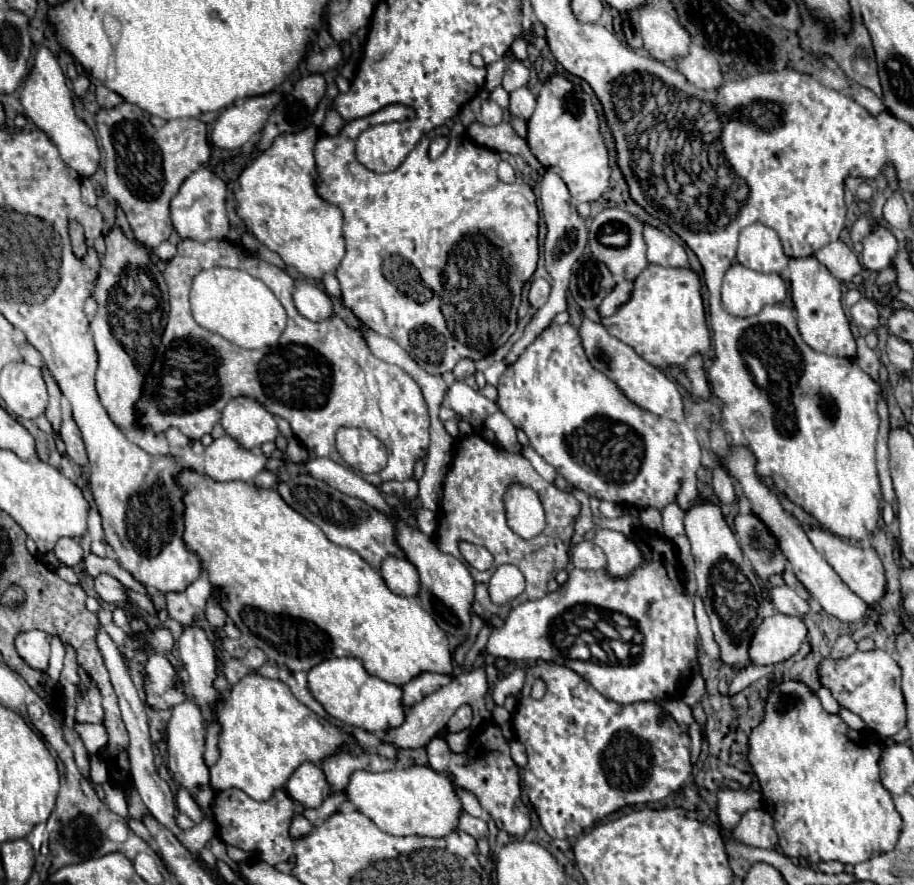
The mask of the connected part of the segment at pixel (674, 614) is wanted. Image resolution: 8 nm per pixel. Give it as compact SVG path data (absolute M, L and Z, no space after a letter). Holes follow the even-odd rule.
M646 533L635 542L643 554L643 564L637 566L631 576L627 578L611 578L607 572L603 570L577 570L573 568L569 572L569 580L555 592L543 596L541 600L529 600L529 602L521 602L515 608L511 608L511 612L507 614L503 626L493 628L485 646L485 654L495 656L495 658L507 658L509 661L537 661L545 660L545 662L553 662L567 666L571 670L575 670L581 678L585 678L597 692L601 692L605 698L617 702L617 704L635 704L635 702L661 702L667 698L675 696L677 684L681 678L689 678L695 670L697 670L697 654L699 653L699 643L701 650L711 662L720 661L719 646L714 641L711 630L711 623L705 610L703 600L698 594L693 598L687 596L683 582L679 580L678 559L677 554L671 541L661 538L652 533ZM585 604L597 606L597 608L605 608L605 610L613 610L613 612L621 612L625 616L629 616L629 620L633 620L633 624L637 626L637 632L643 636L641 642L641 652L639 656L635 656L629 664L597 664L592 660L569 660L567 656L563 656L559 652L559 648L553 642L553 636L557 632L569 632L567 624L577 624L577 608L583 608Z

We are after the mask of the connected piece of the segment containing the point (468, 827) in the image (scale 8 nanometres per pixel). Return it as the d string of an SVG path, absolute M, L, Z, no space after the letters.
M461 812L457 828L463 830L463 832L467 832L473 838L487 838L487 824L481 818L469 816L467 812Z

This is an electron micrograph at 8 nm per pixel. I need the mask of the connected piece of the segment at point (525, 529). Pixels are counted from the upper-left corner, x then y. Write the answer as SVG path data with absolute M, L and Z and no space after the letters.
M513 484L505 496L507 522L521 538L531 540L545 528L545 512L531 488Z

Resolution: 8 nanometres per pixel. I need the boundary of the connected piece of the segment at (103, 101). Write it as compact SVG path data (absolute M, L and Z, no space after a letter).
M99 84L97 90L95 90L95 94L97 94L97 104L99 104L99 108L115 108L117 104L123 102L123 98L121 98L117 92L109 90L105 84Z

